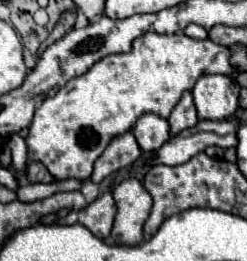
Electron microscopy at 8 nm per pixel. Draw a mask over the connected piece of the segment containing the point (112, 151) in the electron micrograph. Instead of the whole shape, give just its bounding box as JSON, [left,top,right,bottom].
[86,132,140,182]

